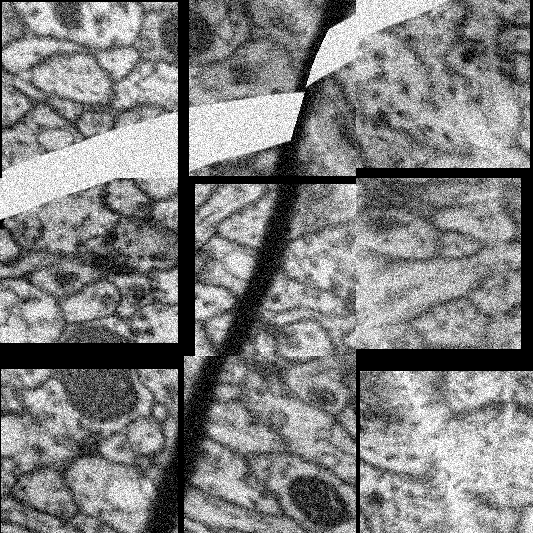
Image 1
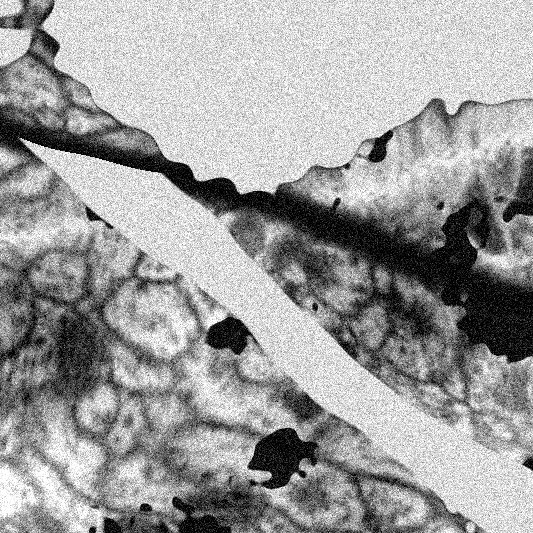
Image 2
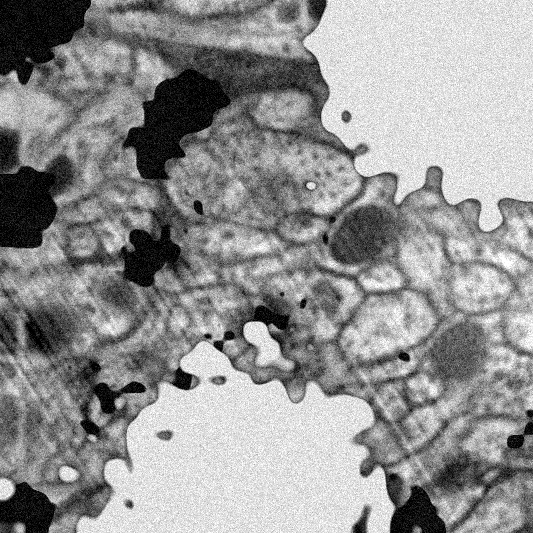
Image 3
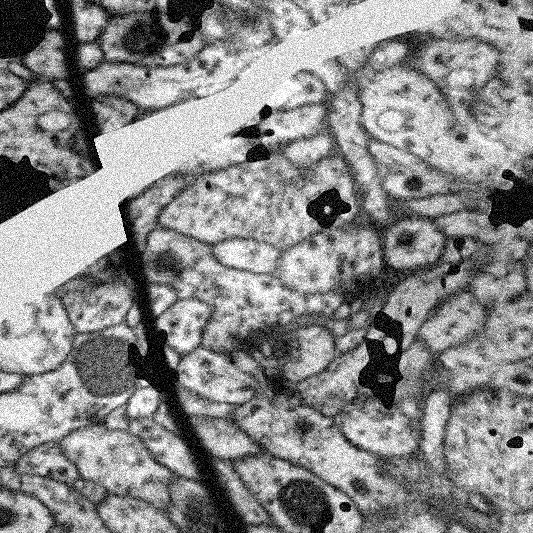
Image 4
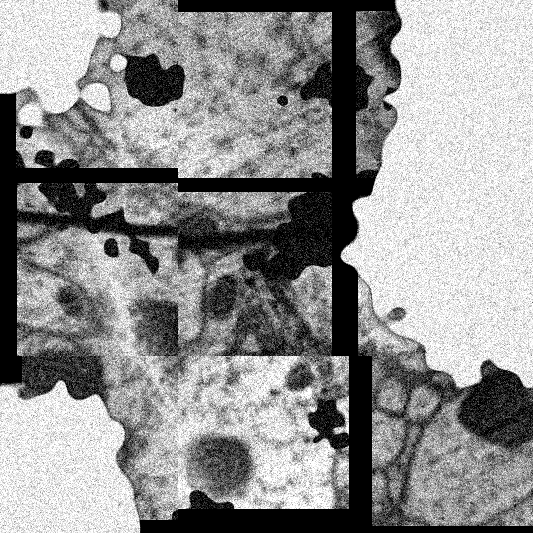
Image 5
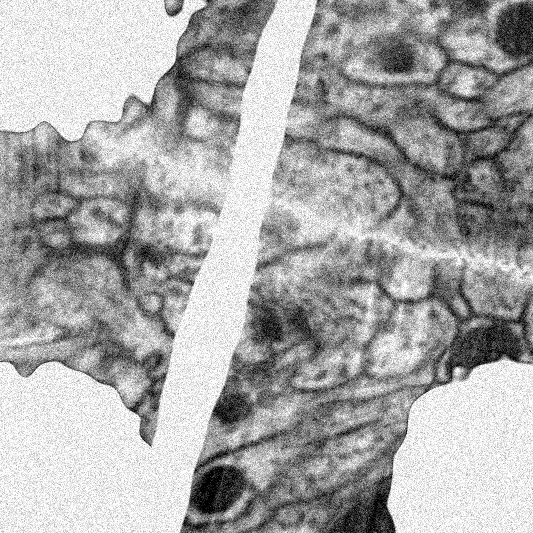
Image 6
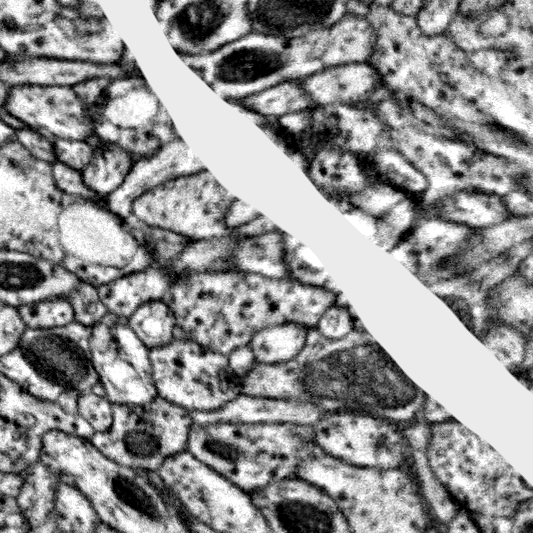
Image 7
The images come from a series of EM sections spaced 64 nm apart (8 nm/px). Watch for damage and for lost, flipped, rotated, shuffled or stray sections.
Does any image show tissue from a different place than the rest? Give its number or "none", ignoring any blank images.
5

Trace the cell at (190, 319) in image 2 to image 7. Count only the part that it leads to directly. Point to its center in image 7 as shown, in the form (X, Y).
(122, 363)

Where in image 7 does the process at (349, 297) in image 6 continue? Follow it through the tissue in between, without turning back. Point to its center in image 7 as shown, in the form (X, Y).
(152, 324)

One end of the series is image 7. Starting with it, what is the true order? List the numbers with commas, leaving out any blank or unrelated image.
7, 1, 4, 6, 3, 2

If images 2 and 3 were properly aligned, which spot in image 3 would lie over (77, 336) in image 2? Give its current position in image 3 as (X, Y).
(460, 341)

